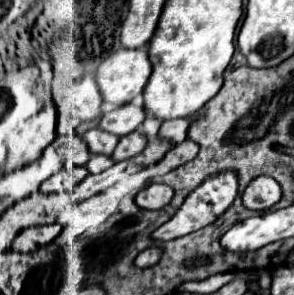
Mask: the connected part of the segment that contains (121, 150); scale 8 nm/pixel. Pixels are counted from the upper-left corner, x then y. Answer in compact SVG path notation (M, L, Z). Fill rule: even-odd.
M134 131L134 133L130 133L130 135L126 135L124 139L118 141L118 145L116 145L116 149L110 157L116 163L124 161L124 159L130 159L130 157L138 155L144 149L144 145L146 145L146 137L140 131Z

